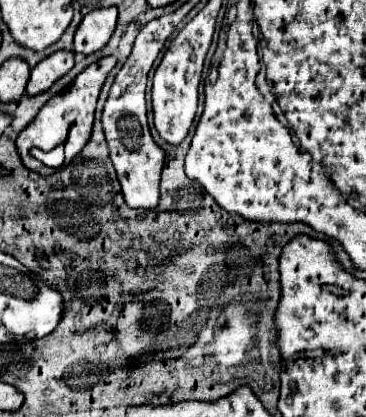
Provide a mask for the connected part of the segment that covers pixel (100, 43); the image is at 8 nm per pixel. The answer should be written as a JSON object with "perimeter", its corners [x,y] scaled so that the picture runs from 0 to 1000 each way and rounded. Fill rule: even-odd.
{"perimeter":[[[317,17],[268,22],[240,31],[208,70],[202,84],[202,127],[251,132],[273,122],[306,89],[317,65]]]}

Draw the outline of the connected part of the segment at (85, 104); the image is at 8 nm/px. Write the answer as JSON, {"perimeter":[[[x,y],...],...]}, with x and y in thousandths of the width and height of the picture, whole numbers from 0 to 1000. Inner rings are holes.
{"perimeter":[[[284,137],[284,141],[262,146],[262,151],[251,151],[246,161],[235,161],[235,165],[191,199],[191,209],[186,209],[175,223],[158,223],[153,233],[142,233],[142,237],[126,247],[126,257],[87,285],[87,295],[49,324],[49,372],[55,372],[60,391],[66,391],[77,405],[87,405],[87,410],[98,410],[104,420],[120,420],[120,424],[126,424],[126,420],[142,420],[142,405],[120,400],[115,391],[104,391],[104,386],[82,372],[82,357],[87,357],[87,353],[104,353],[104,357],[115,357],[115,362],[142,362],[142,357],[158,353],[164,343],[180,343],[180,338],[186,338],[191,309],[197,309],[208,295],[213,295],[213,333],[219,333],[219,338],[240,338],[246,314],[230,309],[230,305],[240,305],[240,295],[246,295],[251,281],[257,281],[257,261],[262,261],[262,242],[268,242],[273,213],[279,213],[279,204],[284,204],[295,175],[311,165],[311,156],[317,156],[317,137]]]}

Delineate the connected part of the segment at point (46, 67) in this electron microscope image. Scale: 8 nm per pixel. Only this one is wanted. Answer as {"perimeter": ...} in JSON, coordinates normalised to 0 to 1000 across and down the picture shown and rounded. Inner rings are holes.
{"perimeter":[[[153,122],[120,146],[109,146],[82,180],[71,228],[93,233],[115,218],[131,218],[169,180],[180,180],[202,161],[202,127],[191,122]]]}

